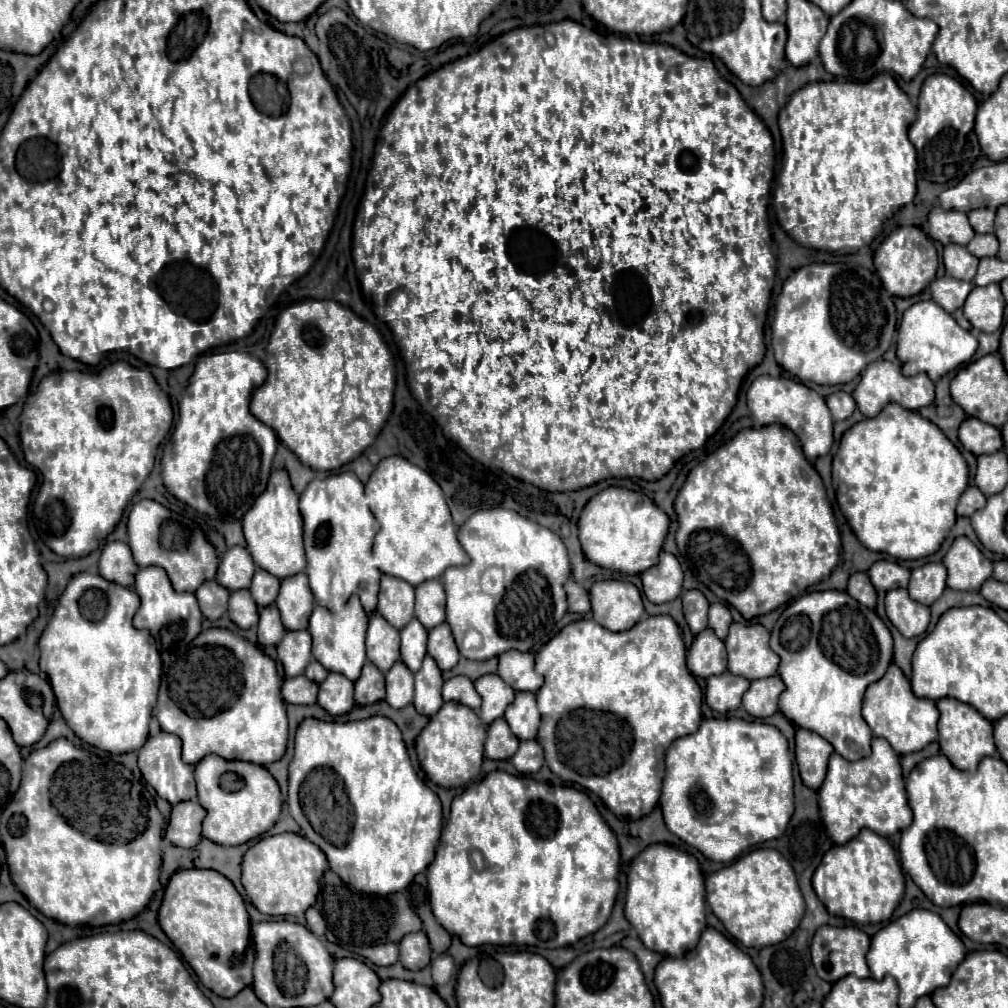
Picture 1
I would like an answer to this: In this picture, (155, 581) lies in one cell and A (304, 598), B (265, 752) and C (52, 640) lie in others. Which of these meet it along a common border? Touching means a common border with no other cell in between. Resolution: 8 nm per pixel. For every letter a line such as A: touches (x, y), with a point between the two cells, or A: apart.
A: apart
B: touches (193, 639)
C: touches (136, 613)

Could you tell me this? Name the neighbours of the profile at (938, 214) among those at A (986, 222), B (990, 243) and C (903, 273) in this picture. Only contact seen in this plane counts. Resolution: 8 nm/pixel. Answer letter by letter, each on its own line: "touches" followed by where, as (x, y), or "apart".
A: touches (970, 223)
B: touches (970, 239)
C: touches (928, 235)

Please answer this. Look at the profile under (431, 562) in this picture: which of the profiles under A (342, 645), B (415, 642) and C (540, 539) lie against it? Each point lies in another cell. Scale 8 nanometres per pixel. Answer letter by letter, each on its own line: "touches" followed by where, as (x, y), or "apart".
A: apart
B: apart
C: touches (463, 549)

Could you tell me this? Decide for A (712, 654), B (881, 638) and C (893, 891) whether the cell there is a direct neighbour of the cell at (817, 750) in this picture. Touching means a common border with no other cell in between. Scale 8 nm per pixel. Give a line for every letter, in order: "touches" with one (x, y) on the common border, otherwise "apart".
A: apart
B: touches (820, 734)
C: apart

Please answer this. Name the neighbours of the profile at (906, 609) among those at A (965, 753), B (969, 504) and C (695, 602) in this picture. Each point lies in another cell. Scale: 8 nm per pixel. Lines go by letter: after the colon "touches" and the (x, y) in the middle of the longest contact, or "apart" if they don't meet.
A: apart
B: apart
C: apart

